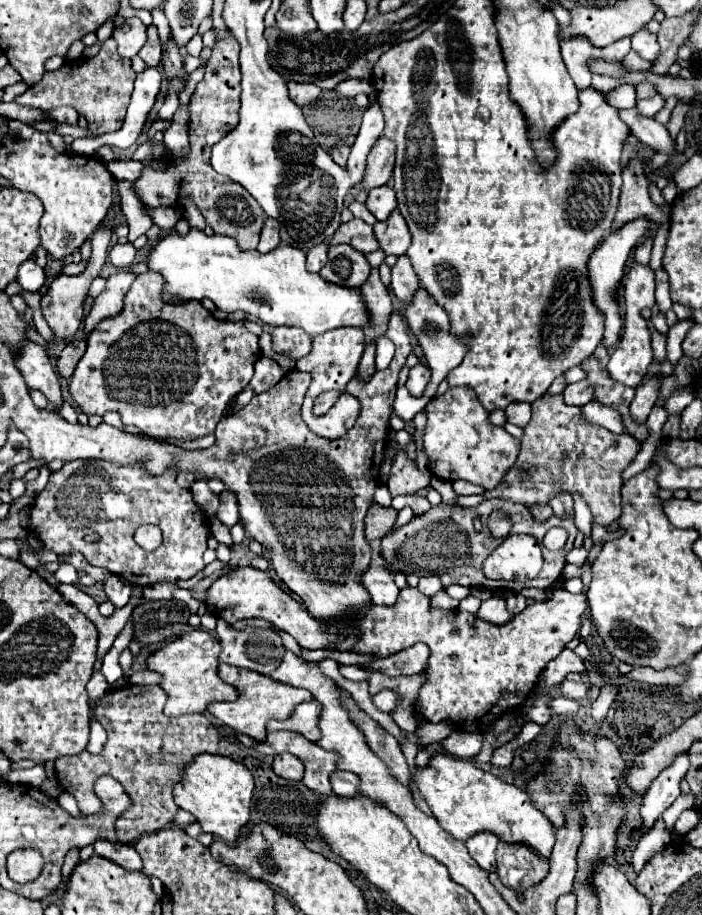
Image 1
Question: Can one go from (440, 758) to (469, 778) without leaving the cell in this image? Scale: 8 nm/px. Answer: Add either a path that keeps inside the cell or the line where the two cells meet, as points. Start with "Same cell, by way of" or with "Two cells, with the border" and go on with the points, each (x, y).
Same cell, by way of (456, 765)

